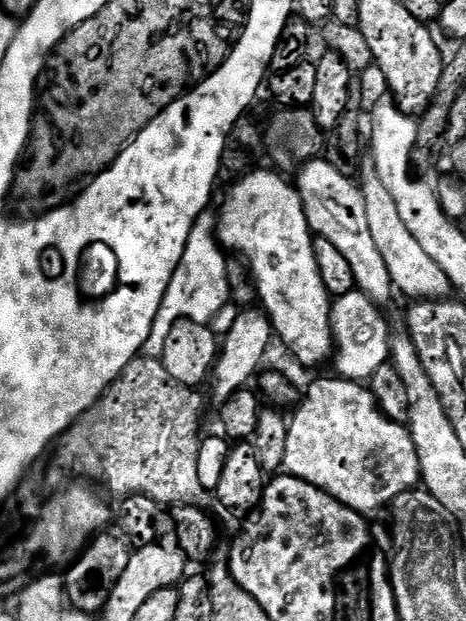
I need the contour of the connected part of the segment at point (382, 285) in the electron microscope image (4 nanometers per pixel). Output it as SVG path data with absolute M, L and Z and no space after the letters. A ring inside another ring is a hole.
M325 159L309 161L296 174L295 188L301 197L309 228L327 243L339 247L347 255L347 264L355 275L355 283L360 292L365 293L375 303L389 301L395 297L393 280L387 271L387 263L379 256L371 230L367 223L367 210L363 208L363 195L358 182L353 177L341 174Z

